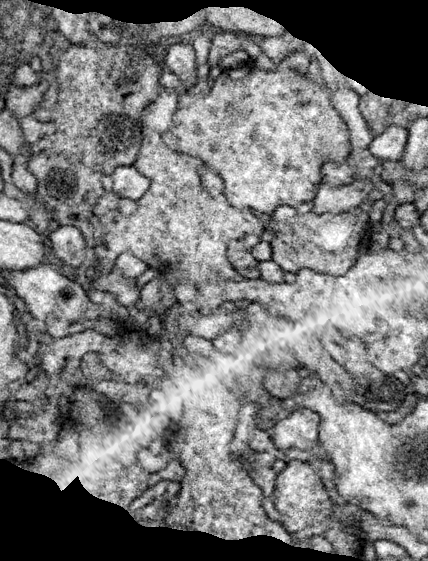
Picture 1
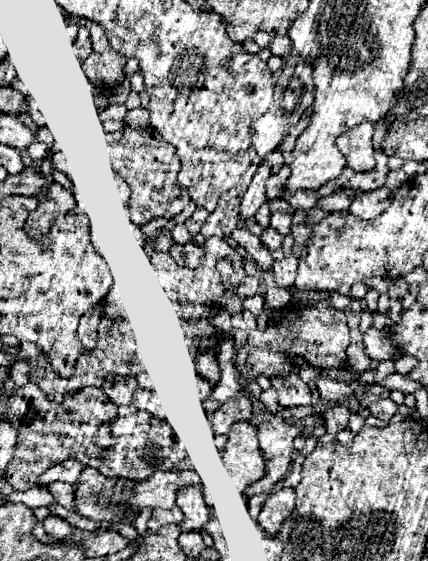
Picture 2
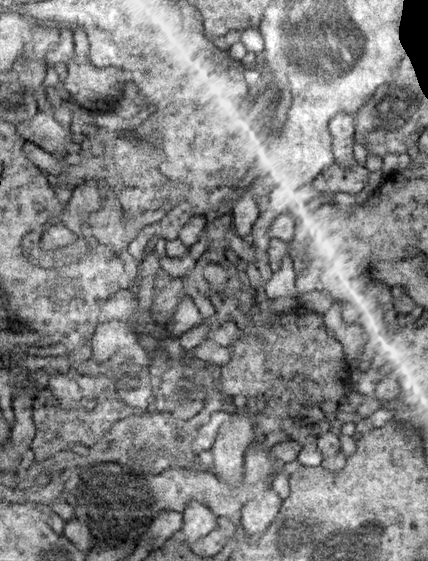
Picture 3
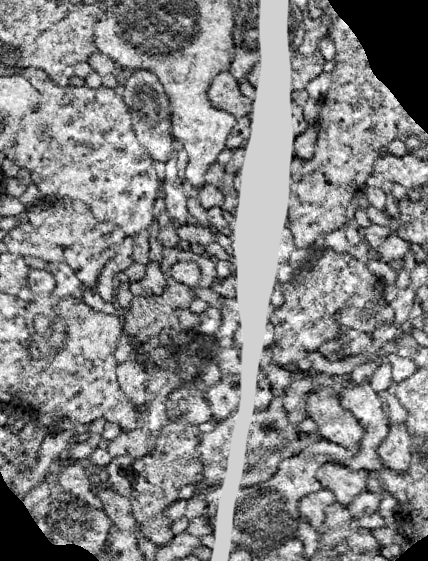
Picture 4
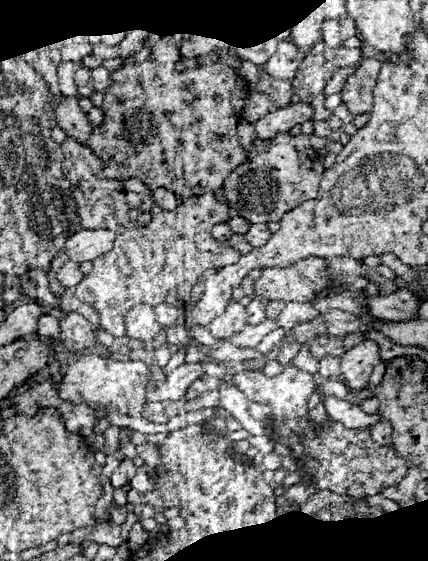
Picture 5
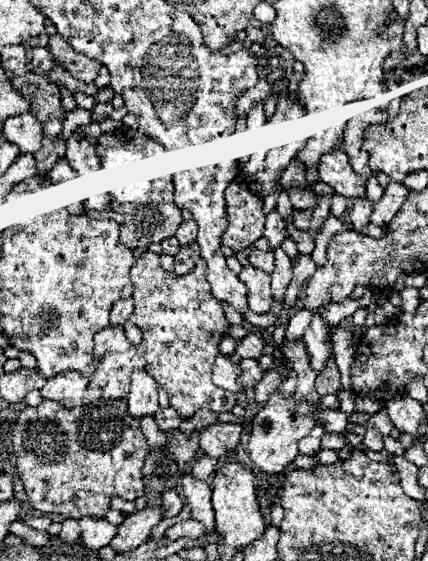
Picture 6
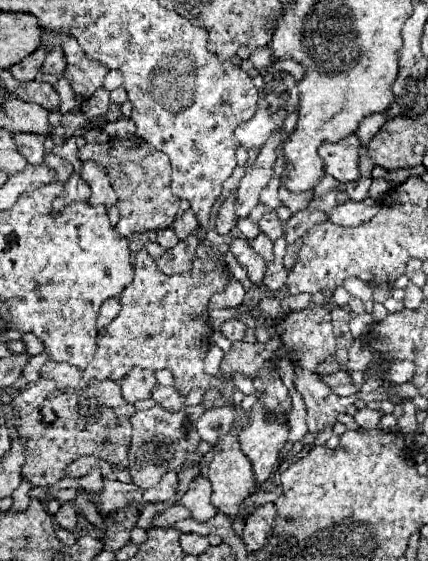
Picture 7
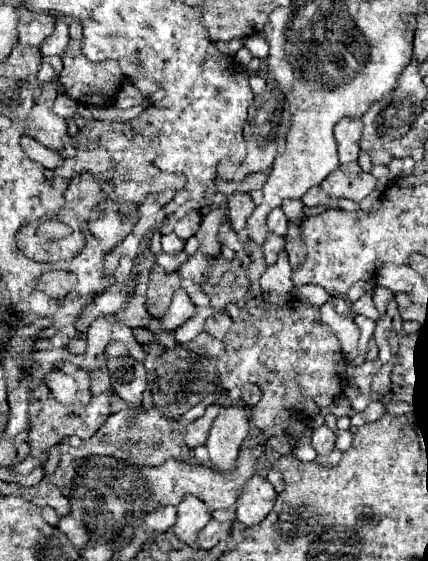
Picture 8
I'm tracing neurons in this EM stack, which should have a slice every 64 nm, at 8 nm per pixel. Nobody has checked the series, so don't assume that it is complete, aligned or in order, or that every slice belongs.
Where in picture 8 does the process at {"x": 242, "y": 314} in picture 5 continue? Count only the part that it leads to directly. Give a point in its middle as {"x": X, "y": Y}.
{"x": 229, "y": 239}

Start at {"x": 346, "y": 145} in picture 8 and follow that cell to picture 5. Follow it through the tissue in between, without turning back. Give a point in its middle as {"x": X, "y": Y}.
{"x": 357, "y": 363}

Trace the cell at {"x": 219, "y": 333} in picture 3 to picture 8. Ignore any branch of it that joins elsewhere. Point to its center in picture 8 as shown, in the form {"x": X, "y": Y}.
{"x": 220, "y": 323}

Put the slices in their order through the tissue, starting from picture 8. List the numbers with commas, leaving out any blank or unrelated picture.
8, 3, 4, 2, 7, 1, 6, 5

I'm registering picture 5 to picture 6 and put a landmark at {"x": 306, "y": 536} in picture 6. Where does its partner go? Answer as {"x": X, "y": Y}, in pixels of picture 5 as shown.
{"x": 9, "y": 444}

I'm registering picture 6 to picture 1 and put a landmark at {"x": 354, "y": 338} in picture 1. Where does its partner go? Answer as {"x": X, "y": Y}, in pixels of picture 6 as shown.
{"x": 232, "y": 122}

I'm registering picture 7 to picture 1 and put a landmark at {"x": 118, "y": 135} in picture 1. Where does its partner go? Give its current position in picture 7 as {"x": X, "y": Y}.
{"x": 96, "y": 409}

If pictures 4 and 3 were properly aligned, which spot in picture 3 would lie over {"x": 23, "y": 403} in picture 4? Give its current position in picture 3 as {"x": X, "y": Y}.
{"x": 0, "y": 286}

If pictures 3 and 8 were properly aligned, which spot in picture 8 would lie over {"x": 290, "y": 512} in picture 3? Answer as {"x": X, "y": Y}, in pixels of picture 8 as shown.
{"x": 285, "y": 506}

